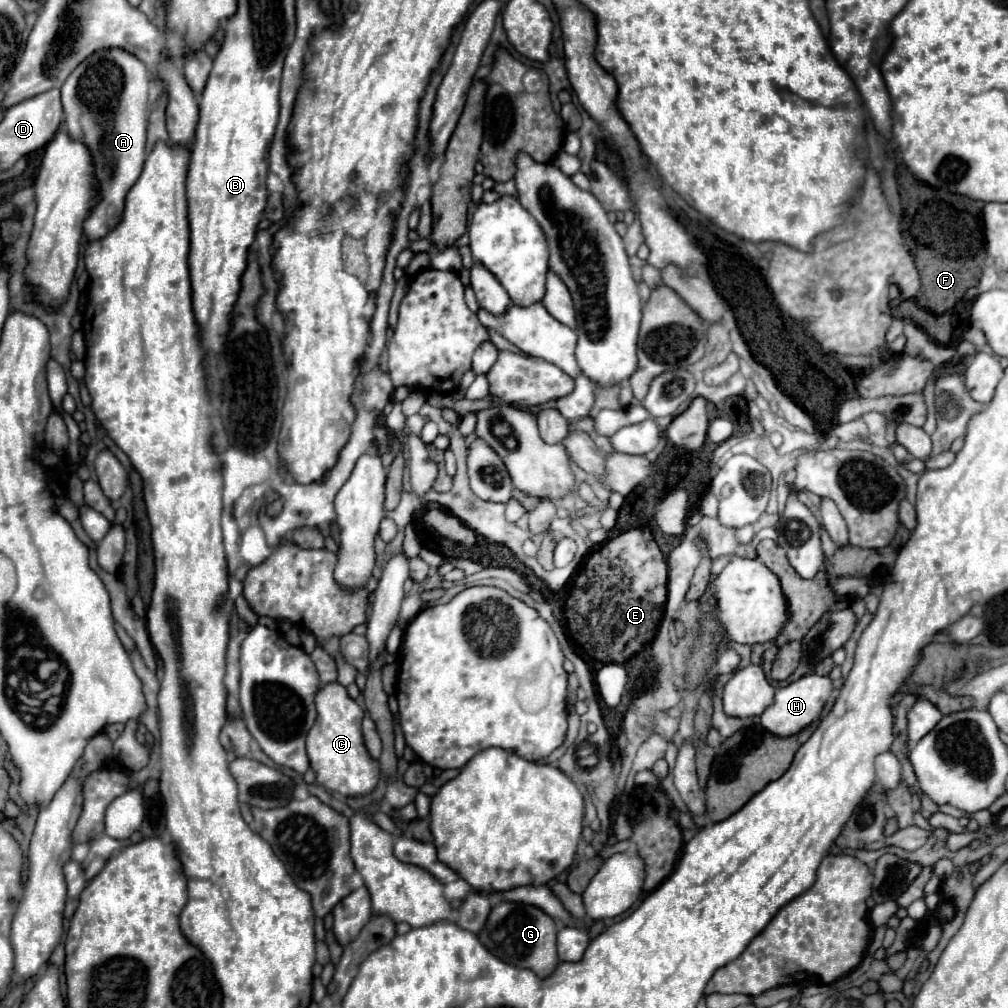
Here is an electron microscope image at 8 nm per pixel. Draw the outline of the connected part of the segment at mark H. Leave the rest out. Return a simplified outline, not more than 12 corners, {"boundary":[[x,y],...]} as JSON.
{"boundary":[[808,673],[776,691],[760,715],[782,737],[808,727],[832,695],[830,677]]}

